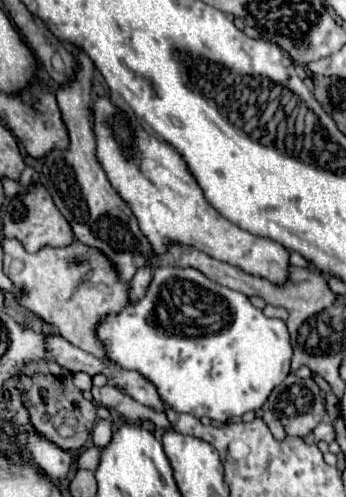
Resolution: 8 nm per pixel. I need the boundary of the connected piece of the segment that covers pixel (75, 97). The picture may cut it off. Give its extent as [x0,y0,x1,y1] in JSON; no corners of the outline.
[42,52,162,282]

